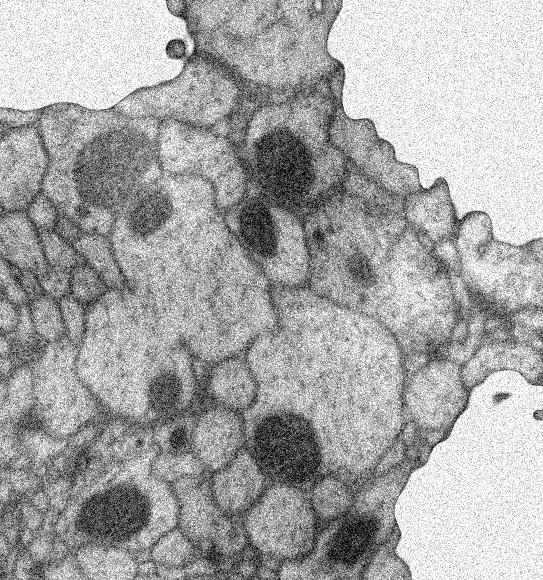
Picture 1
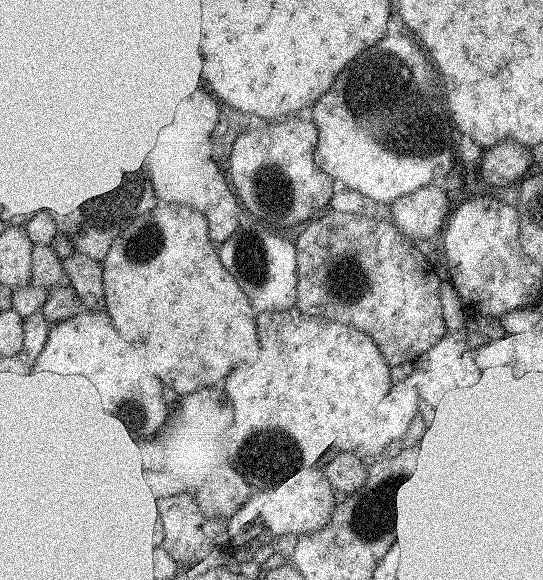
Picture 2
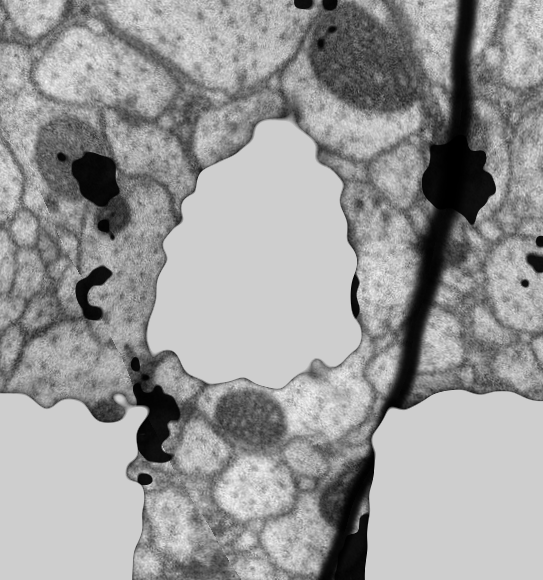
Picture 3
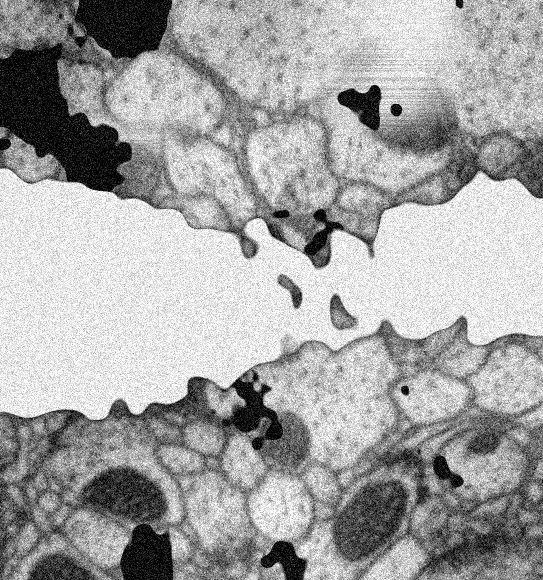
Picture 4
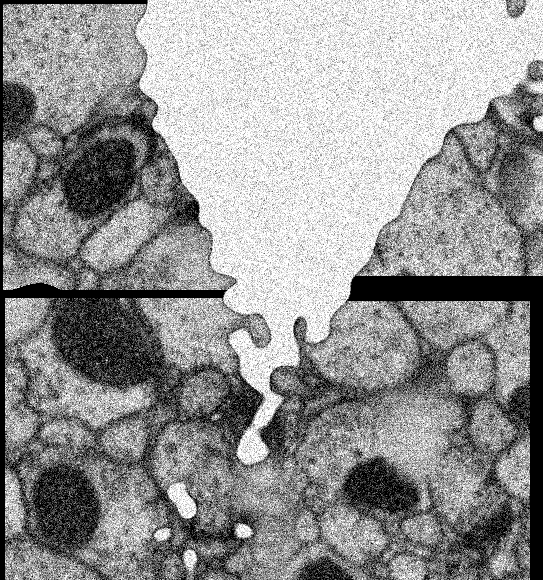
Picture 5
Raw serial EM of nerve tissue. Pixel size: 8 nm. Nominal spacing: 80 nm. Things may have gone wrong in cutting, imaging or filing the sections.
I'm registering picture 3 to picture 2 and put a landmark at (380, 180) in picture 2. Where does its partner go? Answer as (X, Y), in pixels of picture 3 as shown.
(355, 138)

